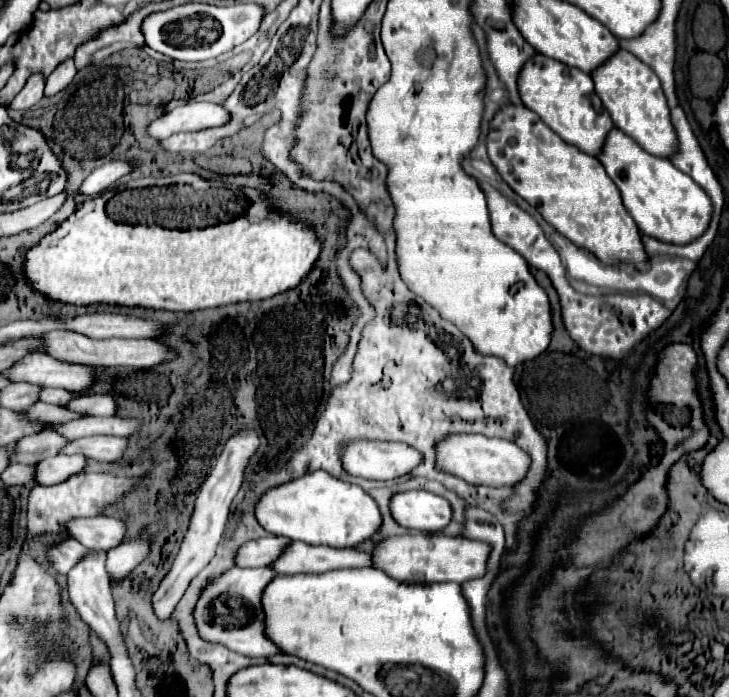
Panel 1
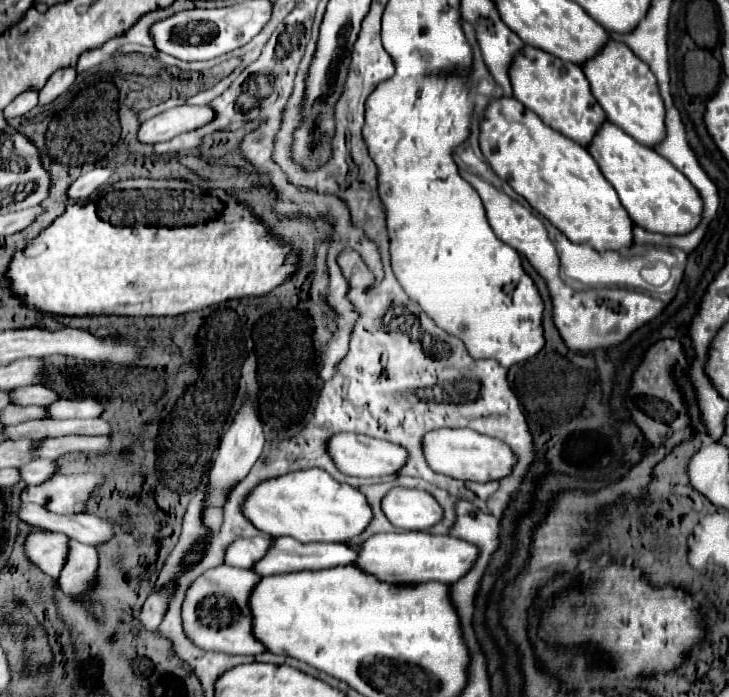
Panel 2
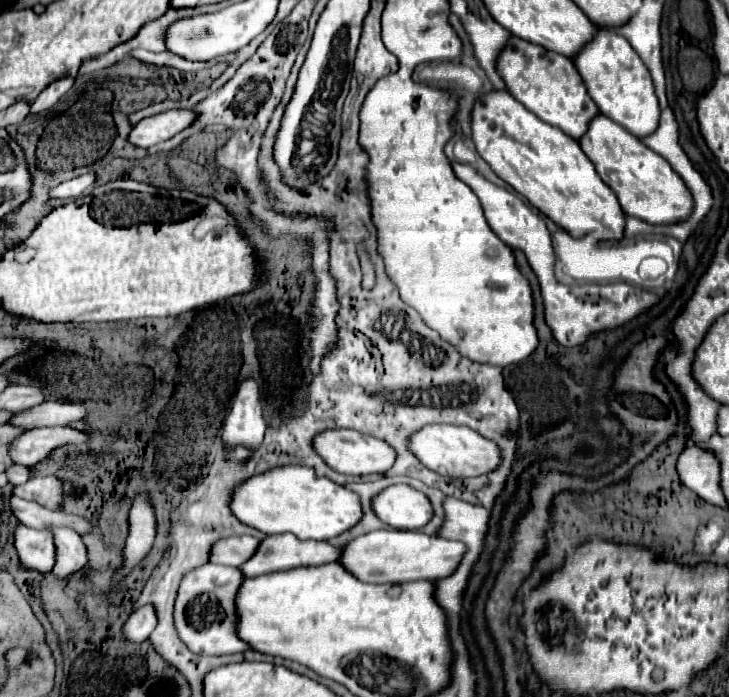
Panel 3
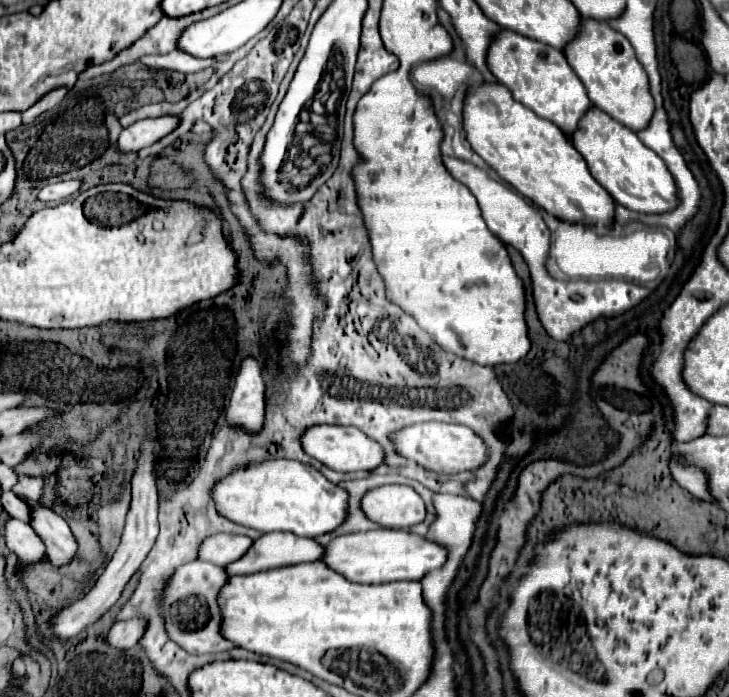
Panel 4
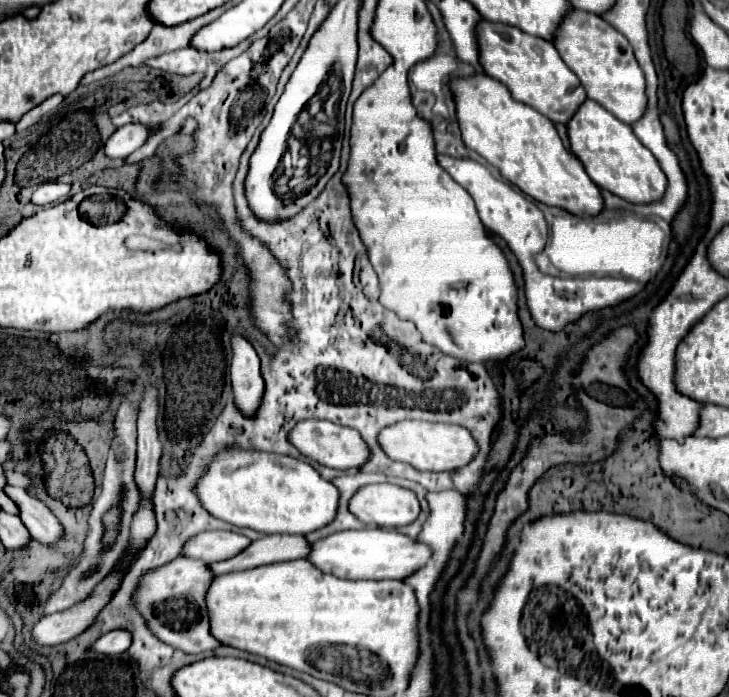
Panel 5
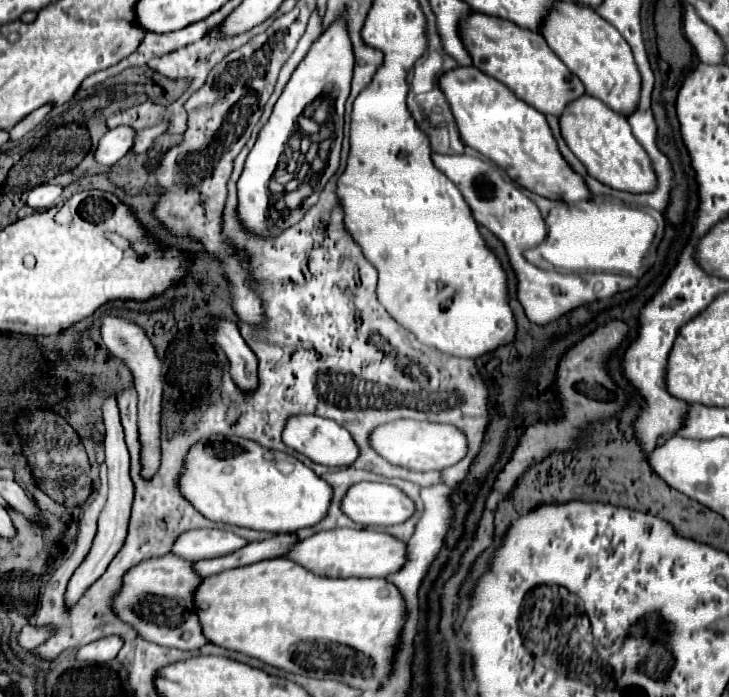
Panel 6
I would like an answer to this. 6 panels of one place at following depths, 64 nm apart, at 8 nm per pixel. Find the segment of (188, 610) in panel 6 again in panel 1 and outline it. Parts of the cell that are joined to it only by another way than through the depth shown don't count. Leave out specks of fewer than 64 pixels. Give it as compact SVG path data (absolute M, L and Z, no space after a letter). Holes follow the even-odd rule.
M230 568L220 576L212 578L200 592L200 598L192 610L194 624L202 640L210 644L224 644L228 650L266 658L278 654L280 650L264 636L264 612L262 612L262 592L266 584L276 576L270 568Z

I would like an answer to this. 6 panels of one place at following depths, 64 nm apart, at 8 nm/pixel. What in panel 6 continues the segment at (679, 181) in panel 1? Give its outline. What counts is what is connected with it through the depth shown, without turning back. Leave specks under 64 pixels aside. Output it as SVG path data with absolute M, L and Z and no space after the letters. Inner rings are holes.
M584 94L572 100L572 104L564 106L564 112L560 114L558 122L562 138L566 140L574 156L586 166L590 176L594 176L596 180L600 180L610 188L628 190L636 194L650 192L654 188L656 174L650 166L648 154L632 136L628 120L618 112L612 112L612 108L608 108L602 100Z

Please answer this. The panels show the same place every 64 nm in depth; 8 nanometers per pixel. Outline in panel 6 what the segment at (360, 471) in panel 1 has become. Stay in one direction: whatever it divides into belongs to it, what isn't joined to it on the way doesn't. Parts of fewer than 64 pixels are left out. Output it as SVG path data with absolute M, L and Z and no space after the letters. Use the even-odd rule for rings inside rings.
M296 414L288 416L282 432L282 440L288 448L304 454L312 462L324 464L324 466L350 466L358 458L358 446L354 444L348 430L344 430L340 424L336 424L330 418L320 418L314 414Z

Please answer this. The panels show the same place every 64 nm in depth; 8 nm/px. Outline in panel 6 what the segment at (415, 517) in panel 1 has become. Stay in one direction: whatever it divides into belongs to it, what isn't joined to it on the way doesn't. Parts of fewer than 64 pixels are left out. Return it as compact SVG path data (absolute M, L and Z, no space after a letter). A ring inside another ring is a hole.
M360 482L348 488L340 508L362 526L394 526L412 516L414 502L396 486Z

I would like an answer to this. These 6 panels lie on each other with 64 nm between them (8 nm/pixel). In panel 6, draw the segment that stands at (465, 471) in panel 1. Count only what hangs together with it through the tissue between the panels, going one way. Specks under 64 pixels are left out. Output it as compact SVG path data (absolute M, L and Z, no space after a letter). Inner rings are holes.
M394 420L368 436L372 448L390 464L424 472L424 470L444 470L466 456L466 436L452 424L436 424L436 422L418 422L418 420Z

